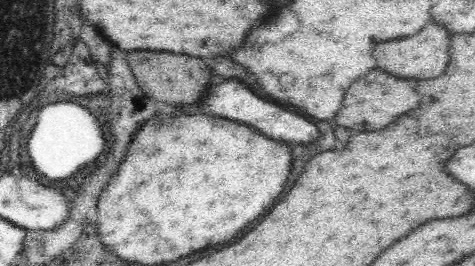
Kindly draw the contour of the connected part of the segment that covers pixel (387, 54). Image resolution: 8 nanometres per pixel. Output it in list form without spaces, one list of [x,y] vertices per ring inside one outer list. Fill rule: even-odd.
[[[432,21],[416,34],[378,43],[374,48],[374,58],[380,70],[398,78],[418,78],[418,80],[436,78],[444,72],[448,64],[448,44],[450,44],[450,34]]]

